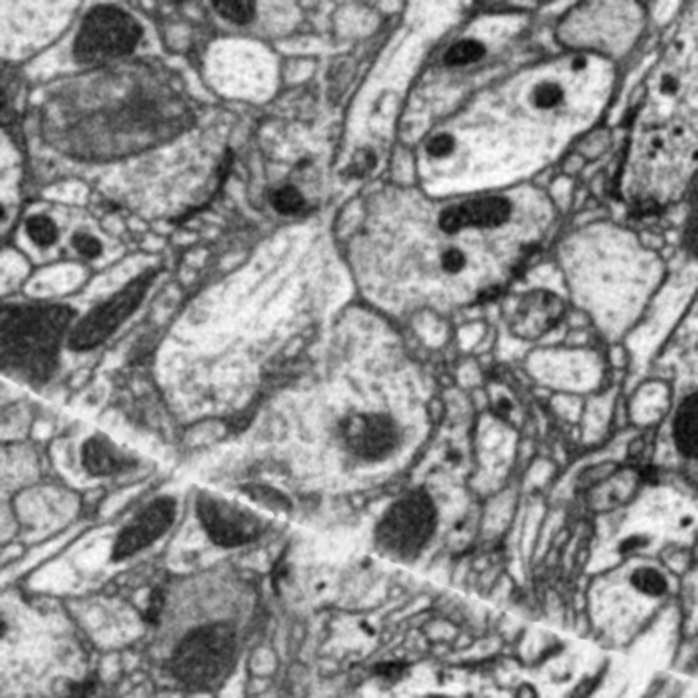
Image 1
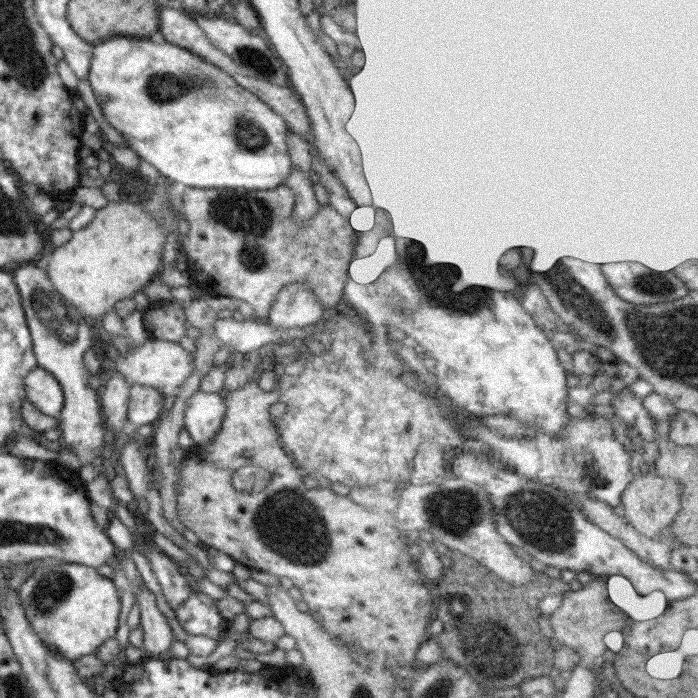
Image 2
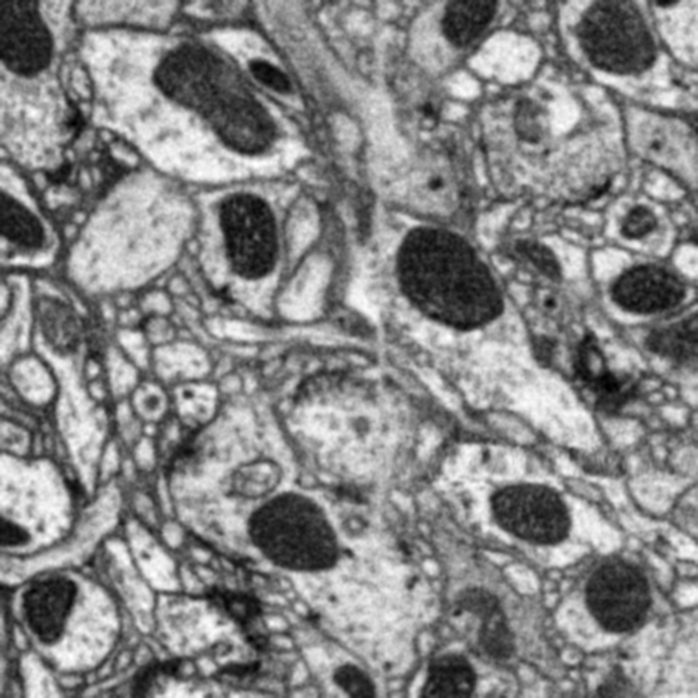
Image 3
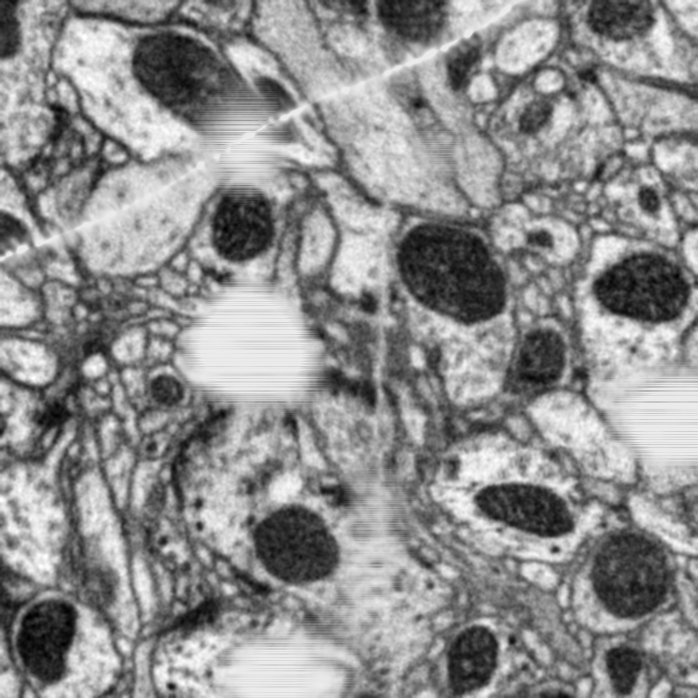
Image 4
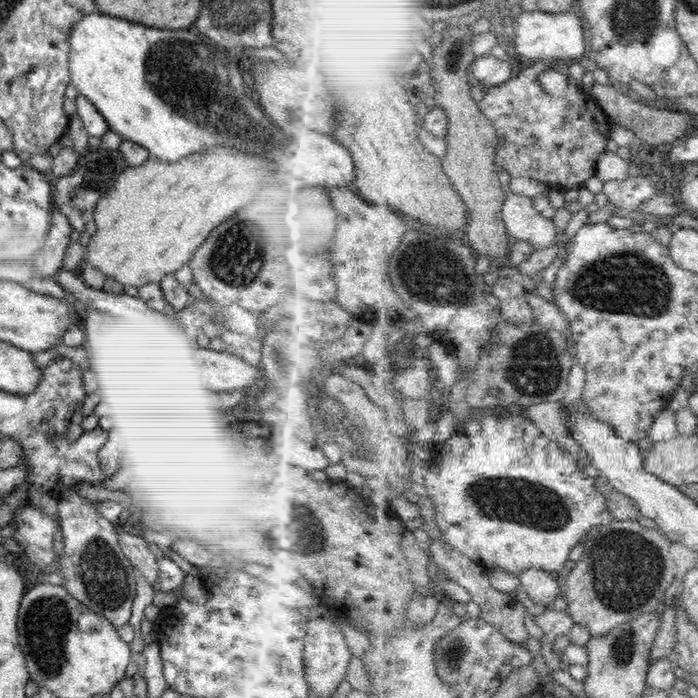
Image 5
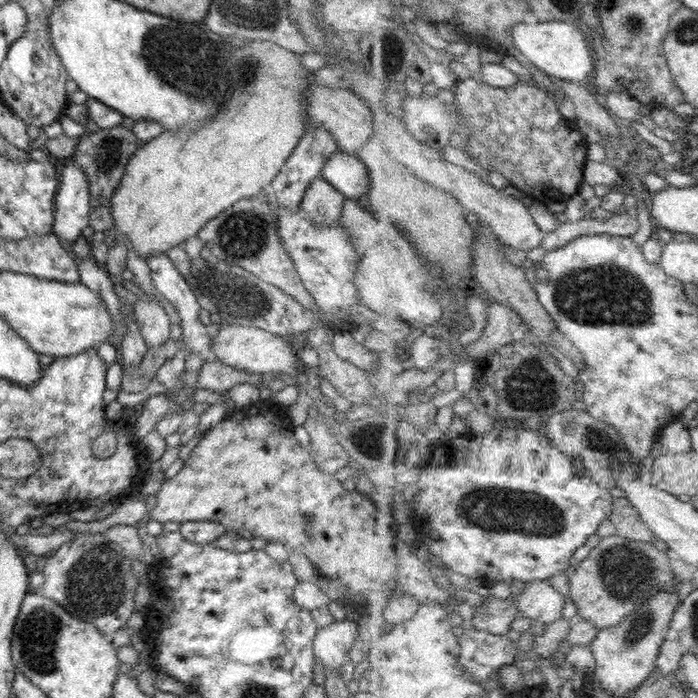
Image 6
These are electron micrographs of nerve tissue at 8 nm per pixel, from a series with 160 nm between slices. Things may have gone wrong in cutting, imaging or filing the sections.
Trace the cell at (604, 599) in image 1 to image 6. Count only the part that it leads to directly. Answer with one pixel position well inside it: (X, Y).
(67, 661)

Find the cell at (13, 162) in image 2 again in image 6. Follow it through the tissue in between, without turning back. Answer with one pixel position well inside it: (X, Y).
(30, 85)

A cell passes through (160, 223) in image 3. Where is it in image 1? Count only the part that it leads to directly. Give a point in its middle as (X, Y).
(611, 274)

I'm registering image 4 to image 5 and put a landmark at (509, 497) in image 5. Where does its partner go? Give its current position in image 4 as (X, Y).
(508, 505)

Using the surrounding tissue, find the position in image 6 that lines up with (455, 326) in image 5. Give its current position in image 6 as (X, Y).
(461, 335)

